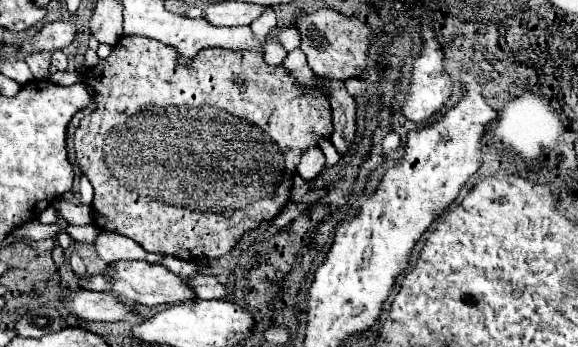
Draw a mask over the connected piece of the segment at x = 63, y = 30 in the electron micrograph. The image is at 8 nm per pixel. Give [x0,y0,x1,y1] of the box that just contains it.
[18,22,76,58]

